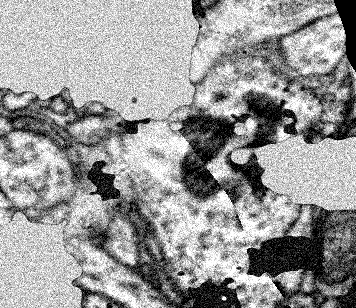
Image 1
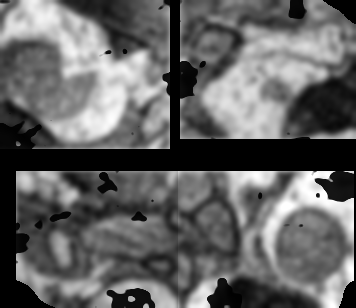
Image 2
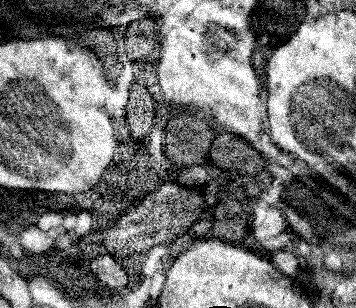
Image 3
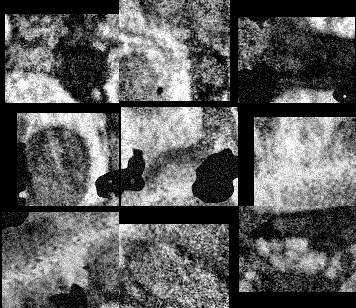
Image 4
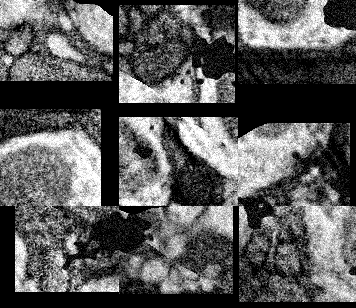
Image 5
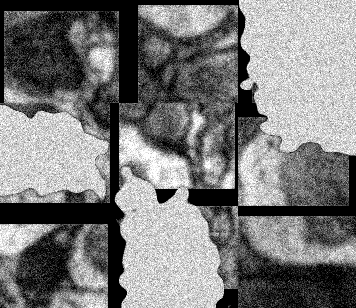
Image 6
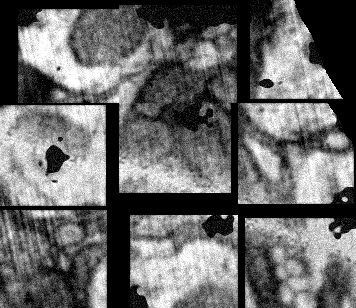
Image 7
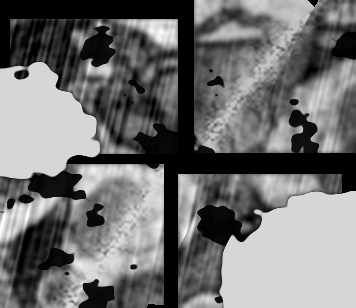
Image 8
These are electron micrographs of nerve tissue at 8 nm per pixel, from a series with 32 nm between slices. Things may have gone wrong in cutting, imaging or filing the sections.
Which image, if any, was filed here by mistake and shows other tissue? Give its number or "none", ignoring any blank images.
1

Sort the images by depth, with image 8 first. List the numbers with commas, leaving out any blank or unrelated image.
8, 7, 6, 5, 4, 3, 2

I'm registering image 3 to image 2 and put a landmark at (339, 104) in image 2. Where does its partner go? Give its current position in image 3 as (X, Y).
(277, 12)

